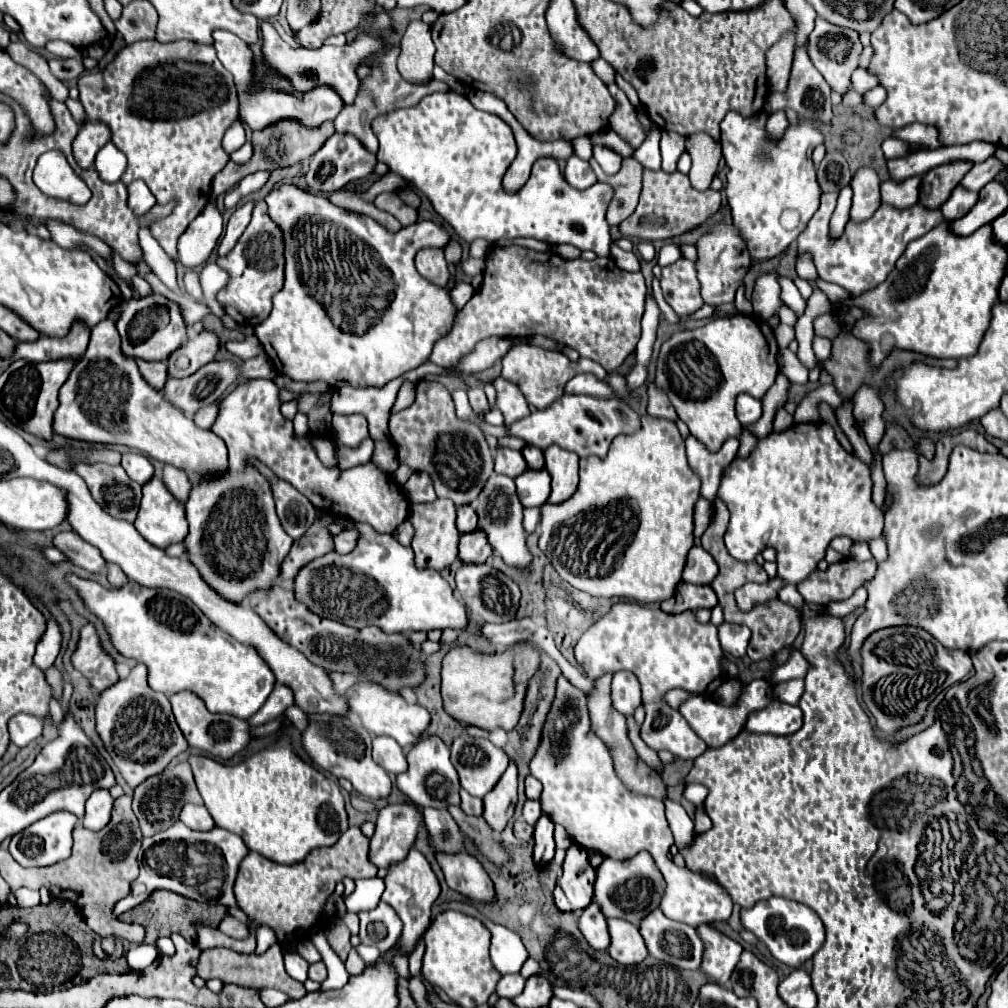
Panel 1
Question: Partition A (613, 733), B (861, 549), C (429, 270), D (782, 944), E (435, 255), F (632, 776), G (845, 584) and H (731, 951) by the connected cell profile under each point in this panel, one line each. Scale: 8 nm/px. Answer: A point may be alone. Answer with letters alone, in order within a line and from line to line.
A F
B
C E
D
G
H

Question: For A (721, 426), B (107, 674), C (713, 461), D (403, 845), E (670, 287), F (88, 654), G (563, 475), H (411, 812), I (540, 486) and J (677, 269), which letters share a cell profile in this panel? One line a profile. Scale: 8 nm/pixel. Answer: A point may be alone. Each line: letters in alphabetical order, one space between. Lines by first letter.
A
B F
C
D H
E J
G
I

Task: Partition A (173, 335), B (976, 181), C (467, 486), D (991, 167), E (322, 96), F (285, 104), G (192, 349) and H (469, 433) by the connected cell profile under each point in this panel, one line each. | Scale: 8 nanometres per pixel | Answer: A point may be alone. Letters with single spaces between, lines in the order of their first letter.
A
B D
C H
E F
G

